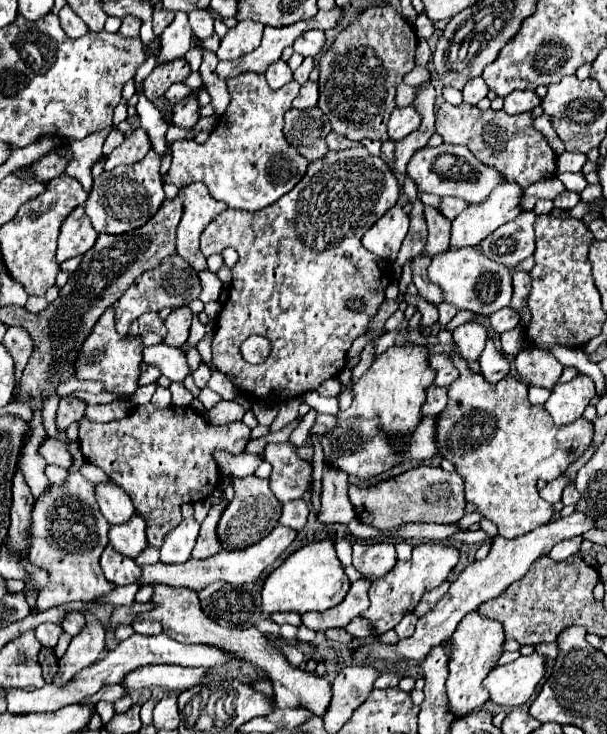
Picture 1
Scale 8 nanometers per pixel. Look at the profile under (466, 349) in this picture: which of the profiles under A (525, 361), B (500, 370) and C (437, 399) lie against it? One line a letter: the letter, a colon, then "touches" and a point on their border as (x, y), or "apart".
A: apart
B: touches (483, 349)
C: apart

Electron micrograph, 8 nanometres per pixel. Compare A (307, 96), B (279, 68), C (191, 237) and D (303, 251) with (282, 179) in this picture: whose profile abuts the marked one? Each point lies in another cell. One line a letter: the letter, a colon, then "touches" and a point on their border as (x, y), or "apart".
A: touches (295, 97)
B: touches (271, 87)
C: touches (208, 190)
D: touches (274, 201)

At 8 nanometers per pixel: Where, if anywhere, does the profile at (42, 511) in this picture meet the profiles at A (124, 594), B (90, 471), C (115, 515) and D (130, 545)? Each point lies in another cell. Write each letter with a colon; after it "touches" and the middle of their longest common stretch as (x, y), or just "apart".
A: touches (106, 595)
B: touches (86, 478)
C: touches (99, 508)
D: touches (107, 535)

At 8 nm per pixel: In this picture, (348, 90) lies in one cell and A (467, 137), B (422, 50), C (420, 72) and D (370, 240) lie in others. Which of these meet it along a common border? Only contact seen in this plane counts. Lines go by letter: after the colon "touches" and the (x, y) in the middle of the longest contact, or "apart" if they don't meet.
A: apart
B: touches (414, 52)
C: touches (406, 73)
D: apart

